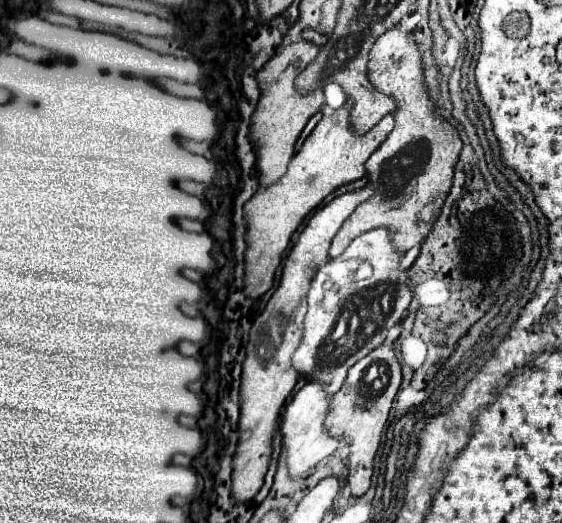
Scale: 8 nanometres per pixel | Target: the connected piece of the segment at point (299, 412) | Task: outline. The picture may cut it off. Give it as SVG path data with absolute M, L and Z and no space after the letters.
M311 381L295 393L293 401L287 405L285 413L281 415L283 455L287 455L289 475L297 477L297 475L309 473L317 463L321 463L323 459L333 455L335 449L343 443L343 439L331 435L331 431L325 425L331 401L333 401L333 395L327 393L319 381Z

